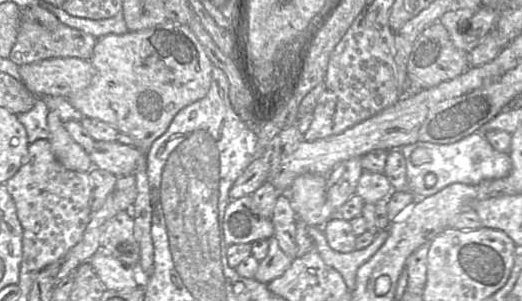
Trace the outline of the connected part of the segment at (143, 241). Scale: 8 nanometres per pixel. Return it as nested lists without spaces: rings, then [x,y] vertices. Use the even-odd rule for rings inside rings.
[[[168,20],[152,28],[135,32],[129,31],[122,35],[108,34],[97,38],[90,61],[95,68],[91,83],[67,99],[83,117],[101,120],[111,125],[119,133],[132,137],[135,147],[142,153],[139,166],[134,172],[137,196],[131,208],[131,215],[134,220],[134,236],[140,246],[140,262],[137,272],[141,279],[148,279],[154,269],[154,248],[151,237],[152,208],[146,155],[152,143],[165,133],[180,110],[207,95],[211,86],[214,65],[188,25]]]

